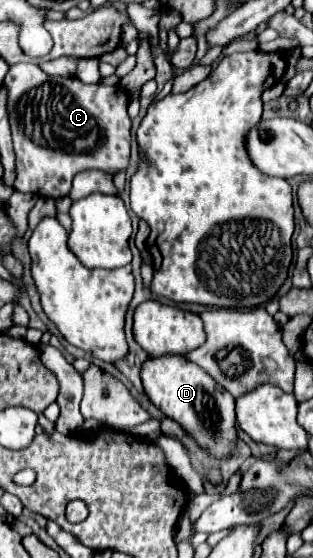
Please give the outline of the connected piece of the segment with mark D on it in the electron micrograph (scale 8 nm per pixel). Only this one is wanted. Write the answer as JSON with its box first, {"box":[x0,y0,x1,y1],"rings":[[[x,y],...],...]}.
{"box":[142,355,236,457],"rings":[[[180,355],[148,357],[142,365],[142,387],[150,401],[170,419],[178,421],[204,449],[216,457],[226,457],[236,441],[236,415],[232,411],[234,397],[220,389],[196,363]]]}

